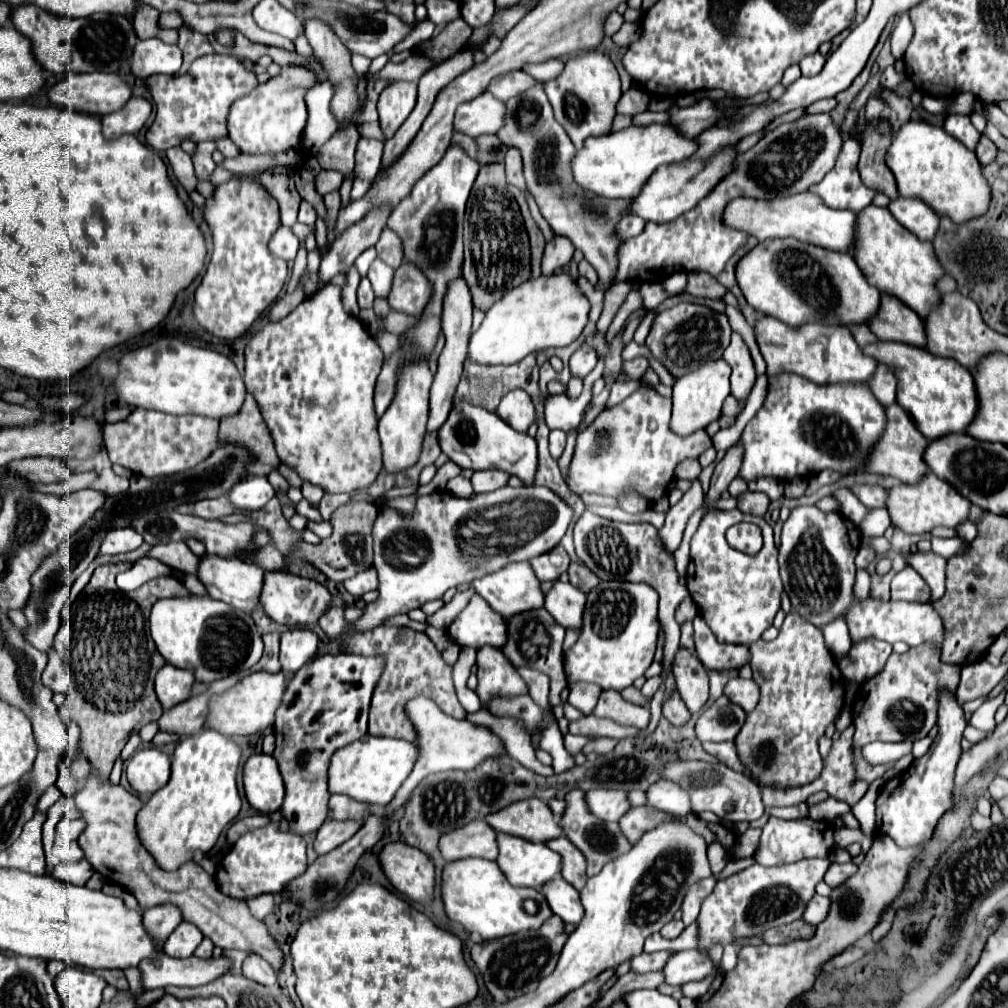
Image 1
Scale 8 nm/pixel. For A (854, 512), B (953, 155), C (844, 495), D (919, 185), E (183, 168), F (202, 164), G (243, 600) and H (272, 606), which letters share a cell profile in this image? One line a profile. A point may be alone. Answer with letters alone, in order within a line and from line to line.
A C
B D
E
F
G
H

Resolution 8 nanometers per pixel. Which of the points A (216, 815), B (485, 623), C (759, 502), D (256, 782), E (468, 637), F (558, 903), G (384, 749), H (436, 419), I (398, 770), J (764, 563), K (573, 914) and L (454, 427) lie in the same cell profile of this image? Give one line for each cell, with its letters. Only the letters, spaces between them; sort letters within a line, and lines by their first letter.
A
B E
C
D
F K
G I
H
J
L

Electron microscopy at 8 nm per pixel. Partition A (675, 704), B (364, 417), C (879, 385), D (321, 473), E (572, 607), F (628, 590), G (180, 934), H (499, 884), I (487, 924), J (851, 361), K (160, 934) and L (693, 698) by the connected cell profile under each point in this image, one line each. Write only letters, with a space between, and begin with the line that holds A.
A
B D
C
E
F
G
H I
J
K
L

